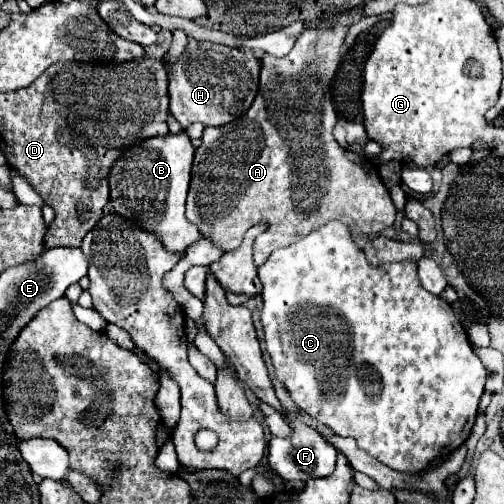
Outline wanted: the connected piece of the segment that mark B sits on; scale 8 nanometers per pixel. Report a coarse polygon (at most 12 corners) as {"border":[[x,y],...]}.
{"border":[[186,131],[126,149],[108,173],[120,217],[184,255],[194,145]]}

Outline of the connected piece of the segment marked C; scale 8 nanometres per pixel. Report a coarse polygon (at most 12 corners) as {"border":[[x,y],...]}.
{"border":[[330,221],[258,269],[292,401],[402,473],[488,371],[416,263]]}

